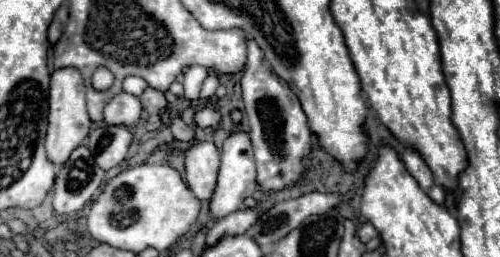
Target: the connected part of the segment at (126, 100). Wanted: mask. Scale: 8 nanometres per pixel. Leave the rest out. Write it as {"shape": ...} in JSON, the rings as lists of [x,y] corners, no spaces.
{"shape":[[[121,91],[119,95],[115,95],[113,99],[107,101],[105,109],[103,109],[103,119],[107,123],[119,123],[125,127],[135,125],[141,119],[141,101],[139,97]]]}

